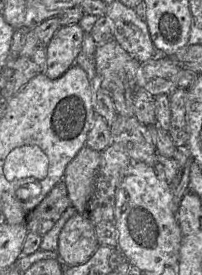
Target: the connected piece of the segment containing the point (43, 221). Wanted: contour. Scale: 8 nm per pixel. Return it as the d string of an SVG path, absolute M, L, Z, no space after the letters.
M61 180L28 215L26 220L28 231L41 236L45 235L70 205L67 187Z

